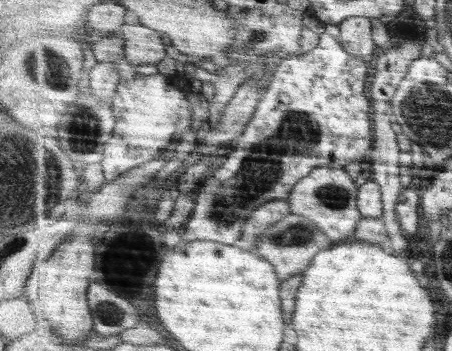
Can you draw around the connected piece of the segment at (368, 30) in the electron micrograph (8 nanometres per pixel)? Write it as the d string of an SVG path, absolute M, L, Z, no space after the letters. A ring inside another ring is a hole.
M353 16L340 25L340 41L346 49L356 57L365 57L374 60L377 44L373 40L373 22L369 17ZM373 54L373 56L369 56Z

